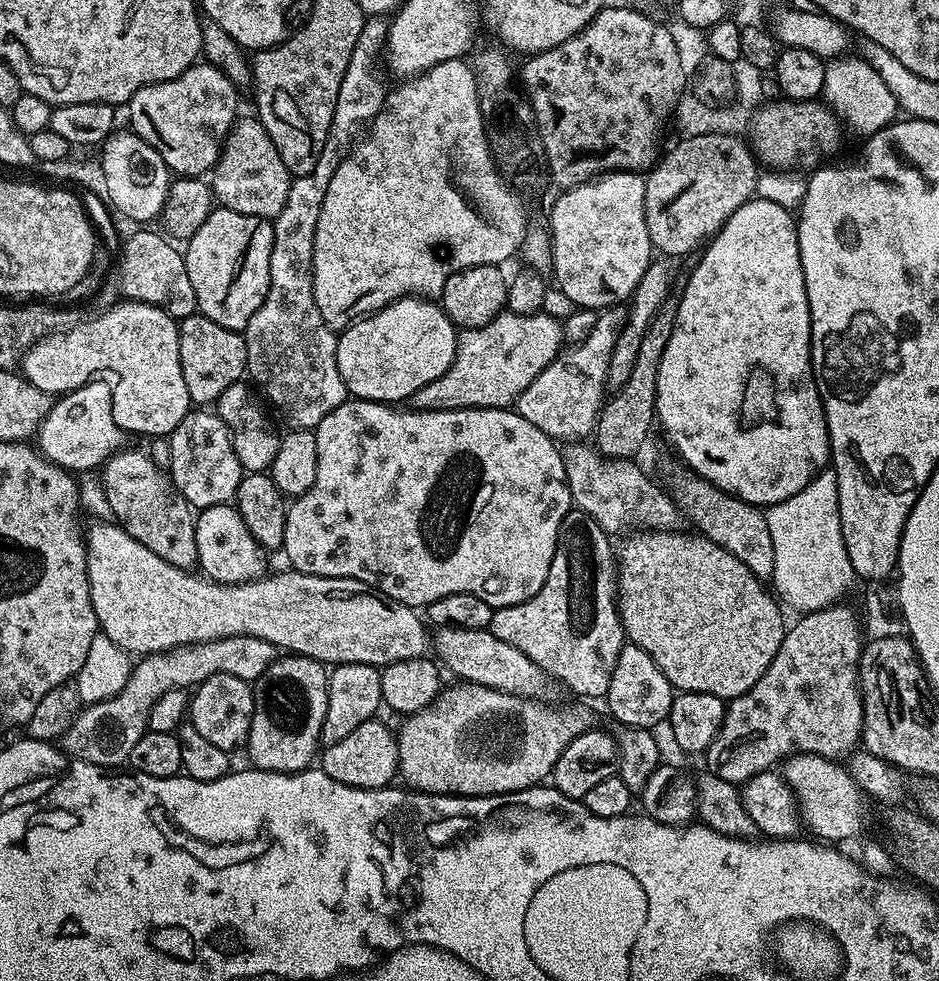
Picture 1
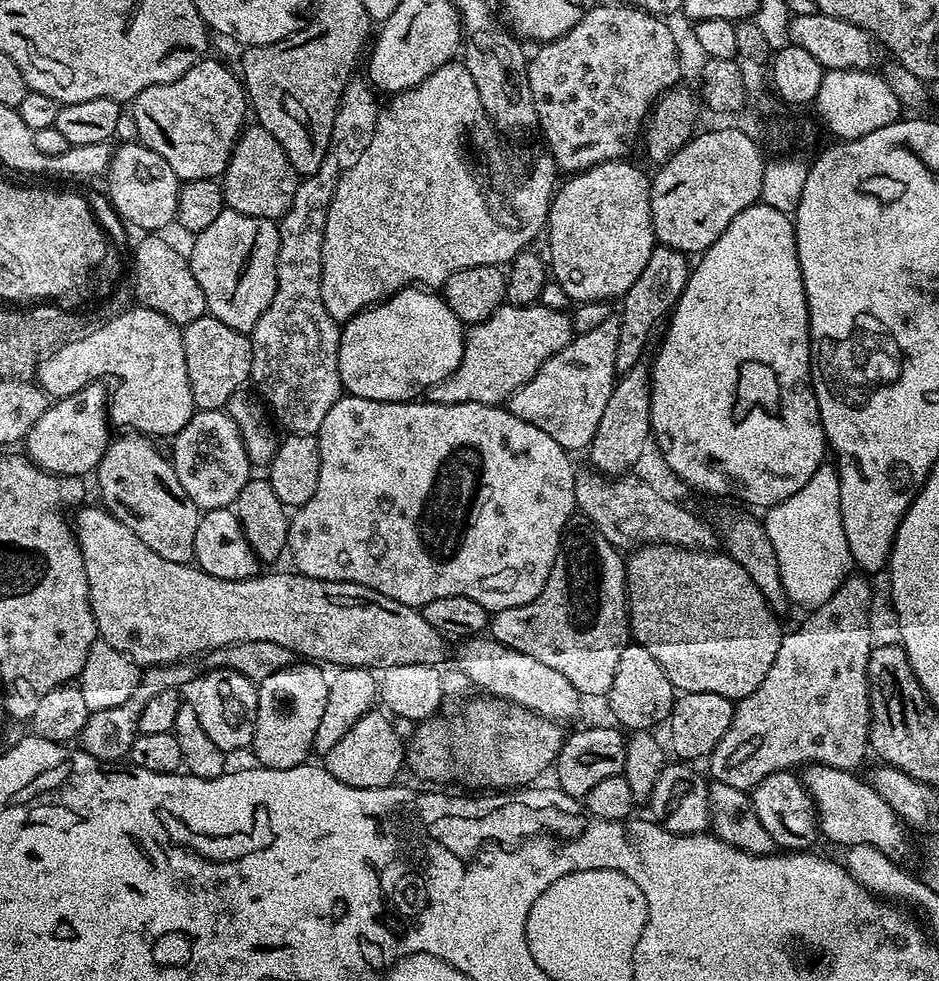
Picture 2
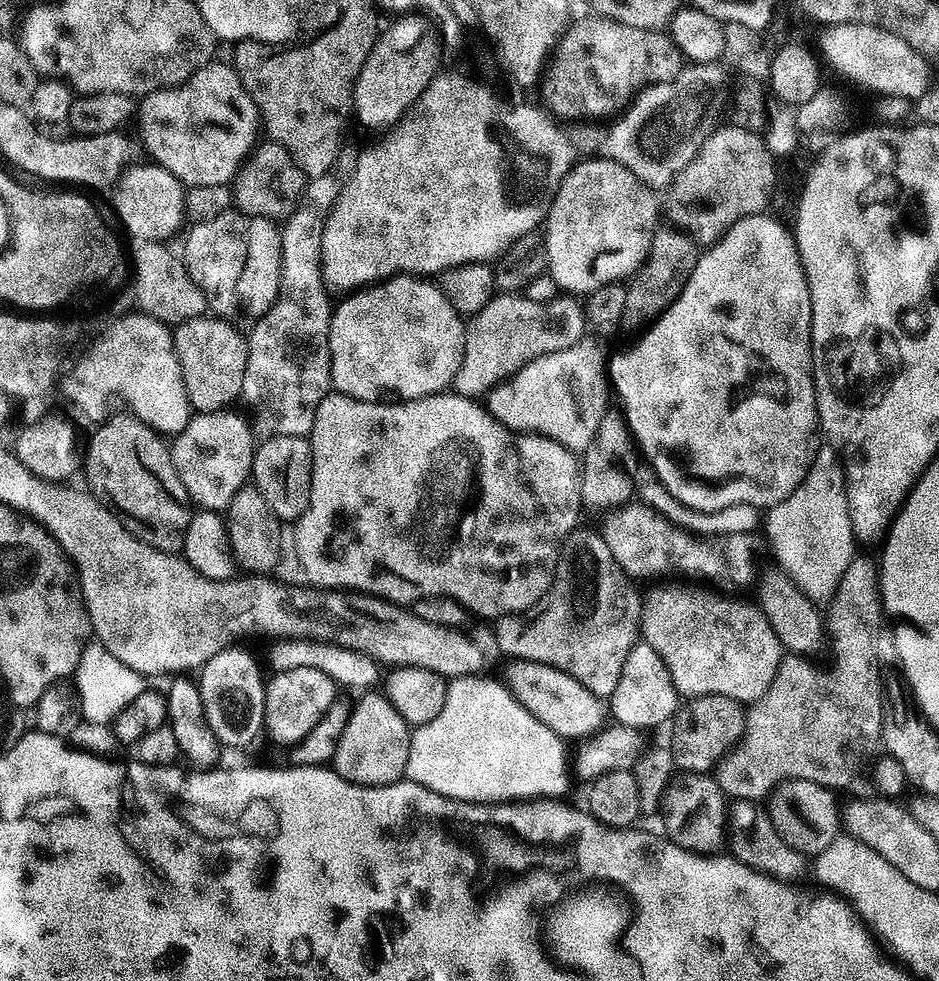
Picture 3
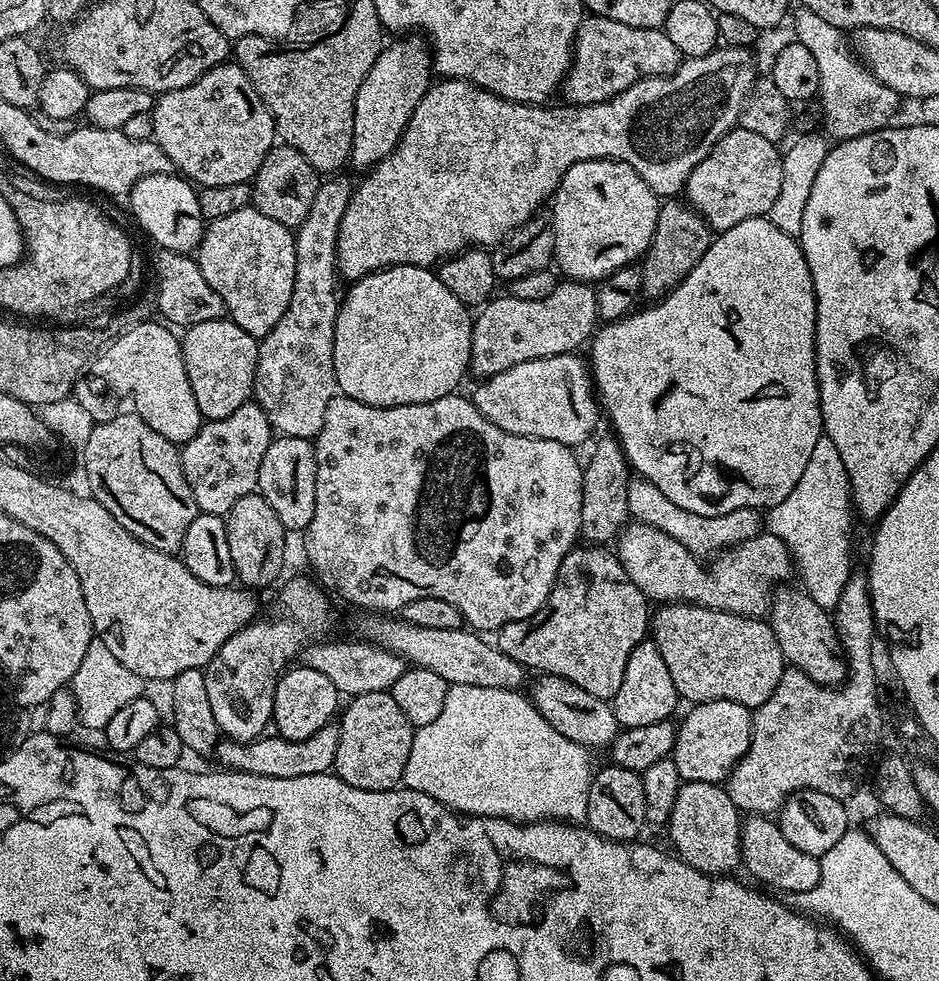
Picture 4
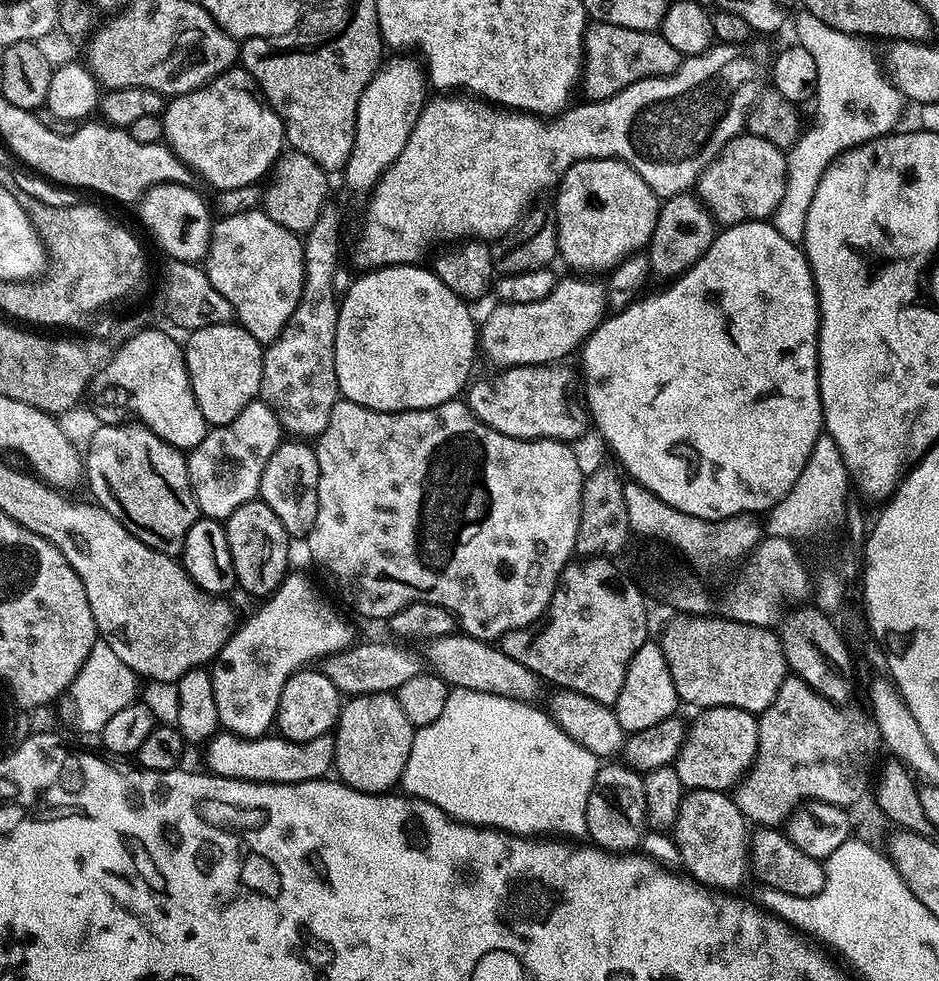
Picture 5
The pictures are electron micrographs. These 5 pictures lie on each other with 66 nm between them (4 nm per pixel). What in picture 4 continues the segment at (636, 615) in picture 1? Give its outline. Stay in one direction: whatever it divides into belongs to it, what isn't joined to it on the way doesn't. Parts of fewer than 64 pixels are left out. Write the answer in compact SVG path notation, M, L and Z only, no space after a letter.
M668 602L657 608L660 609L657 612L655 609L650 620L650 636L666 662L666 670L670 670L670 678L674 678L676 694L681 701L729 700L755 710L774 694L786 661L778 646L778 638L774 638L771 623L749 615L704 608L700 604Z

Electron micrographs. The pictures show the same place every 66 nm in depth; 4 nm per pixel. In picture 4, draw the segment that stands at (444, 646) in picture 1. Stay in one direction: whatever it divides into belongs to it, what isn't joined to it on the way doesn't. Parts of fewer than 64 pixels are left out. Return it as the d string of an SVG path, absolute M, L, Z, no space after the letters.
M541 675L540 680L530 691L530 699L536 705L536 709L570 742L579 744L585 750L592 748L607 749L618 735L616 713L613 705L606 700L594 698L594 694L586 694L578 686L574 686L569 680L561 676Z

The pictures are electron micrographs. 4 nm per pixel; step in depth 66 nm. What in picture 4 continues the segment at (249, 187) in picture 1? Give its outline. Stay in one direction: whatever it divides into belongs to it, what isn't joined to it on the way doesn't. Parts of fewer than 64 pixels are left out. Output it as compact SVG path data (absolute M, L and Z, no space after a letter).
M276 146L266 154L262 166L250 181L250 189L252 188L250 204L262 214L266 214L266 218L274 218L274 222L282 222L288 228L295 230L306 218L314 202L314 194L321 183L321 177L302 158L298 150L287 146Z

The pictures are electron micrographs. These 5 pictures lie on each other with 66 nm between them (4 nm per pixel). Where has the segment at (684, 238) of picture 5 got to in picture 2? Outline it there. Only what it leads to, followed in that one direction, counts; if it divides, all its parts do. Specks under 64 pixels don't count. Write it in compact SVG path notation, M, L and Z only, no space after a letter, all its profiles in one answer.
M657 246L652 249L650 262L638 274L634 286L622 298L624 309L618 312L620 329L618 330L618 350L616 351L616 371L623 374L629 372L635 364L645 359L644 351L648 348L648 339L656 328L656 320L663 321L675 308L684 292L690 271L690 260L685 253Z

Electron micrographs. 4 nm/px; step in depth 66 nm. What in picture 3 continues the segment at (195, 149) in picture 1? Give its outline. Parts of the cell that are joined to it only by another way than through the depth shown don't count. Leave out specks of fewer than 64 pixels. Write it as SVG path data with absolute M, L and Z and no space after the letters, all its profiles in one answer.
M213 62L202 66L189 80L185 80L182 84L176 84L172 88L159 88L157 92L150 92L143 97L138 104L138 120L140 116L140 140L144 143L144 148L149 152L151 159L155 163L162 165L166 170L170 170L170 174L174 174L174 178L178 178L185 189L197 188L198 186L218 186L219 184L228 184L235 181L237 172L240 171L240 165L248 158L249 152L252 151L257 143L256 128L261 127L260 111L256 109L254 98L250 98L250 94L246 90L246 86L242 86L242 78L238 78L236 69L228 62Z

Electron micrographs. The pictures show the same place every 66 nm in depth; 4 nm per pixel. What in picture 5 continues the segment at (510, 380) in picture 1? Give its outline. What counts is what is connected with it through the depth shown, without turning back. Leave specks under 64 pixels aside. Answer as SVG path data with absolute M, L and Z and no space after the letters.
M557 279L554 290L538 302L495 305L496 309L478 328L478 344L484 352L504 368L552 366L555 360L577 351L609 311L609 293L596 280Z

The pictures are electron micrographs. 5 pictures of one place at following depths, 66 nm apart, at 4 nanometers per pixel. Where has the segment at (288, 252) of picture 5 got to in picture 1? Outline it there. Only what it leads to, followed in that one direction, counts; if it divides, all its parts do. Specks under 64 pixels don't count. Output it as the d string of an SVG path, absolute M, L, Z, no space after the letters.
M213 207L212 212L198 226L198 234L186 241L183 249L186 262L186 274L190 274L190 283L194 286L194 298L199 315L218 322L230 330L243 333L244 327L254 318L254 310L262 306L266 290L270 290L270 250L274 246L274 230L271 220L263 220L250 214L238 214L229 208Z

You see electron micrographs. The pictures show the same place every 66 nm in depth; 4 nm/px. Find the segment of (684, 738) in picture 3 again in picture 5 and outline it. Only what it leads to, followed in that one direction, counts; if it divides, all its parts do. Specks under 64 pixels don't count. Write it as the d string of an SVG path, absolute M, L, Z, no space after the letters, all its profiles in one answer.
M734 706L705 708L697 716L700 717L691 721L688 740L674 761L682 786L686 790L714 792L735 789L756 762L759 719L753 713Z

